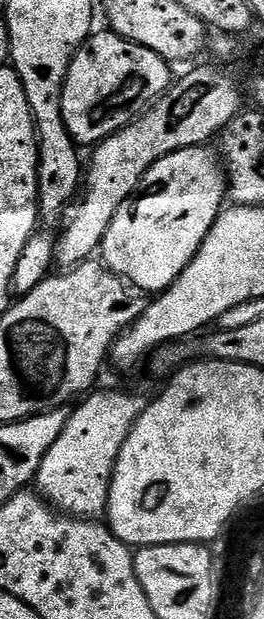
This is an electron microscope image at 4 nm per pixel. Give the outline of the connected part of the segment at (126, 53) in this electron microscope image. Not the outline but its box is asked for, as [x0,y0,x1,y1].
[62,31,172,147]

